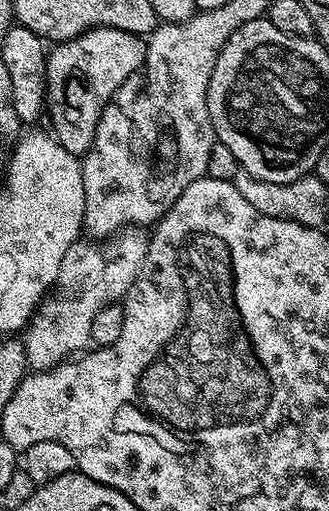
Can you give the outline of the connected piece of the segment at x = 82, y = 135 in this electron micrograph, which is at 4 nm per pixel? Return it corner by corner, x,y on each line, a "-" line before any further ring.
96,26
93,30
82,32
65,42
55,43
48,56
48,100
46,103
47,121
52,121
51,133
66,148
66,152
83,156
94,140
94,132
98,128
98,120
102,112
113,101
112,98
120,90
120,85
139,71
144,64
147,41
139,34
122,32
118,28

